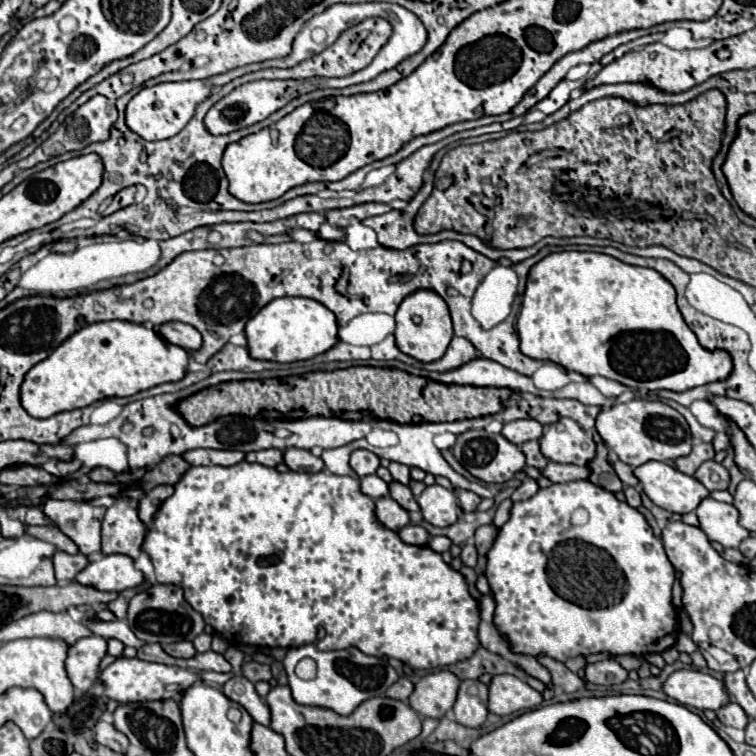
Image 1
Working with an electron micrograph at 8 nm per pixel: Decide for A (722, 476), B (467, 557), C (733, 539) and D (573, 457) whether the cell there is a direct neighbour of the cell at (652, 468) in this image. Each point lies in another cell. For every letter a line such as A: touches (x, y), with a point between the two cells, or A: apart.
A: touches (701, 483)
B: apart
C: touches (700, 502)
D: apart

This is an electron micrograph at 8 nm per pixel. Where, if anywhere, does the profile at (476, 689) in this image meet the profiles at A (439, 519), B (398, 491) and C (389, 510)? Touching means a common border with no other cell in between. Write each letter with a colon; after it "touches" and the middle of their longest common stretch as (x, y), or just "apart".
A: apart
B: apart
C: apart

